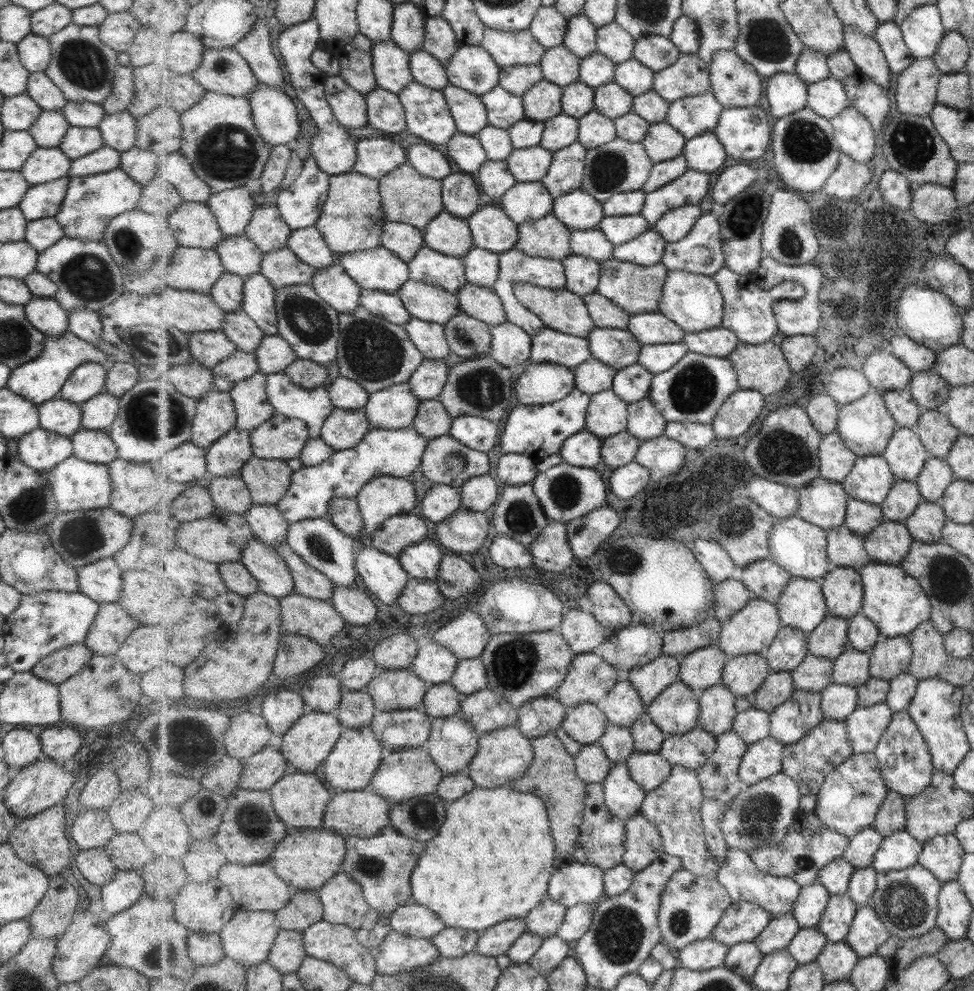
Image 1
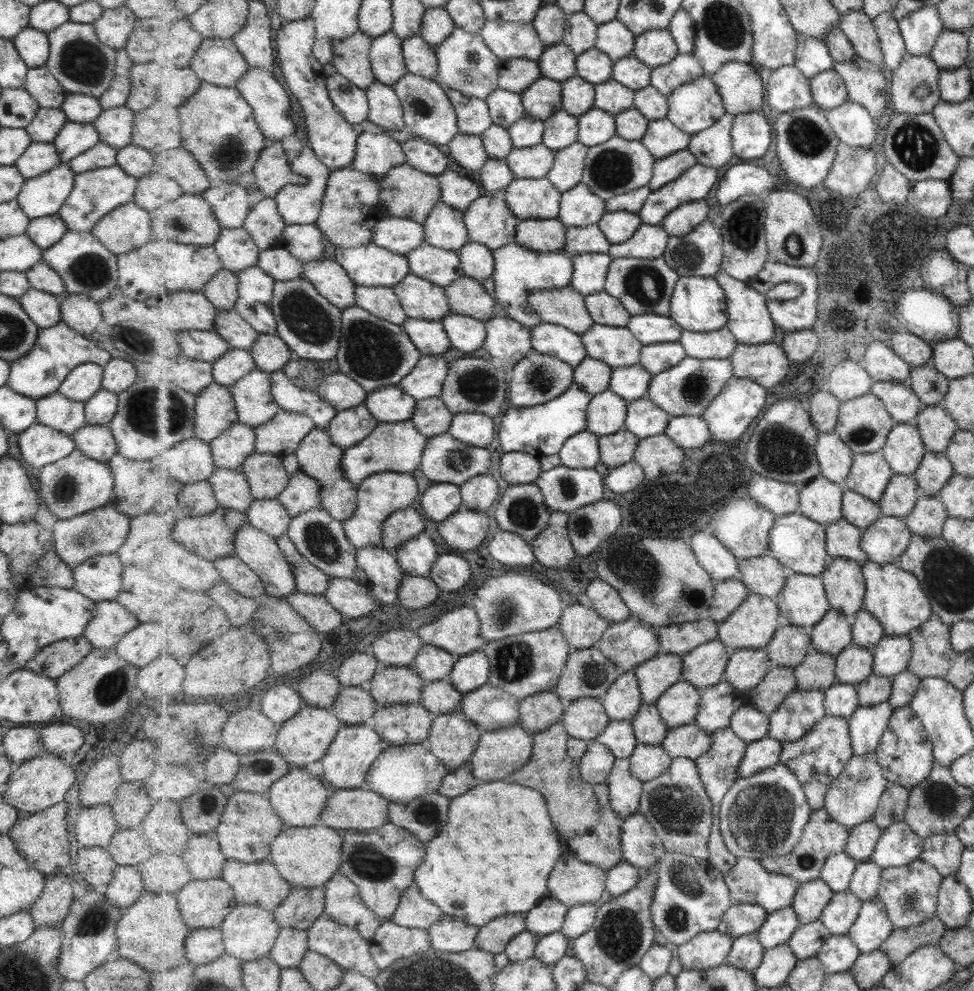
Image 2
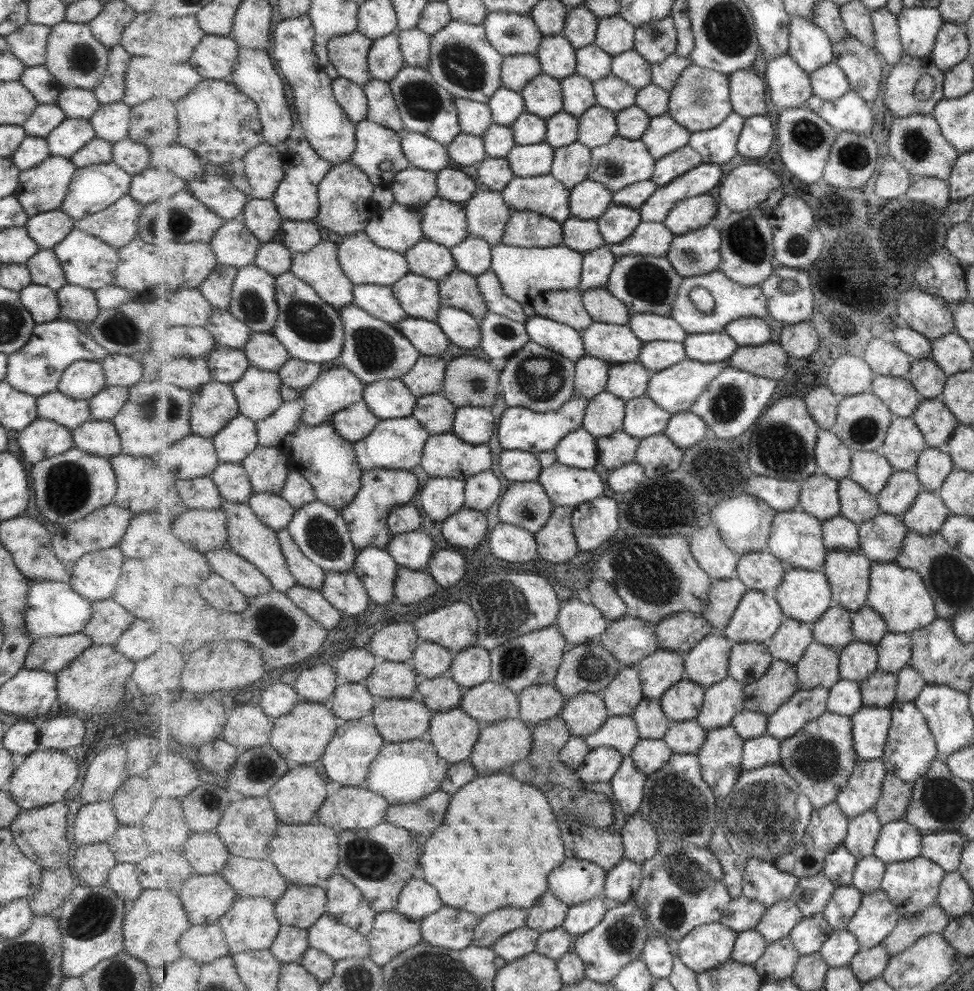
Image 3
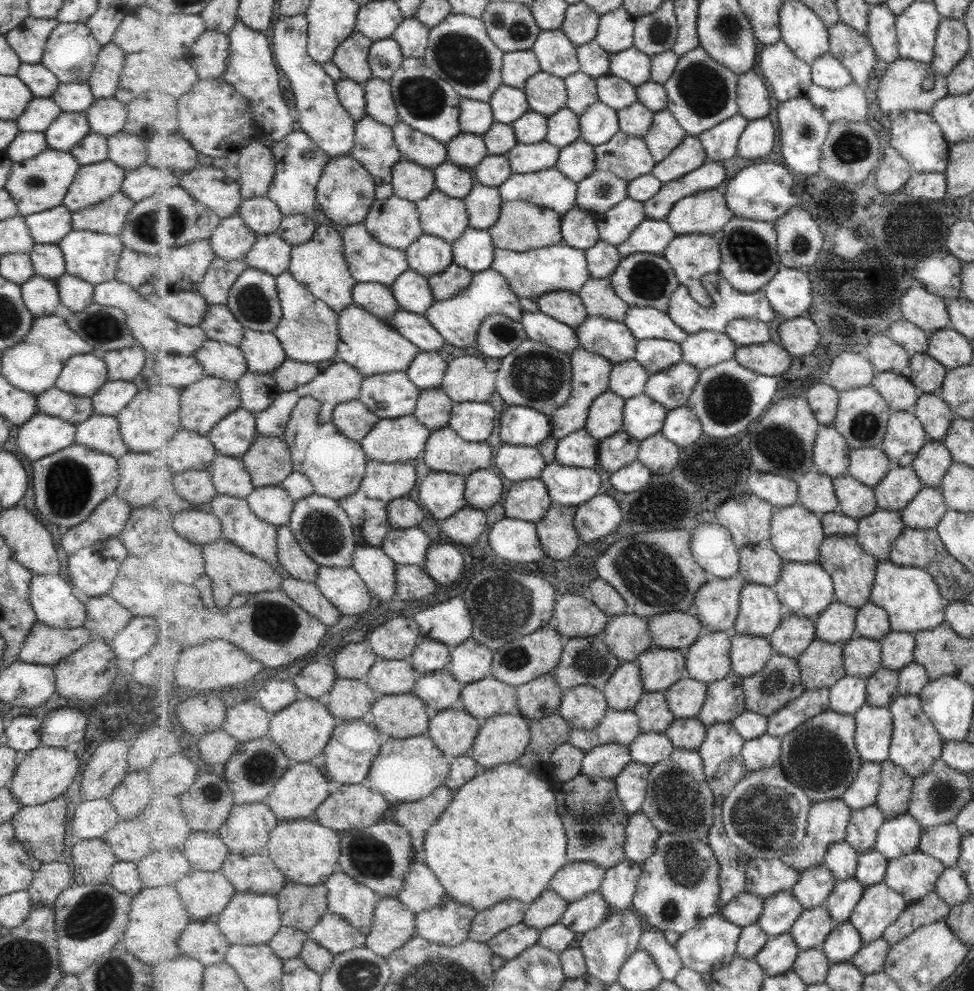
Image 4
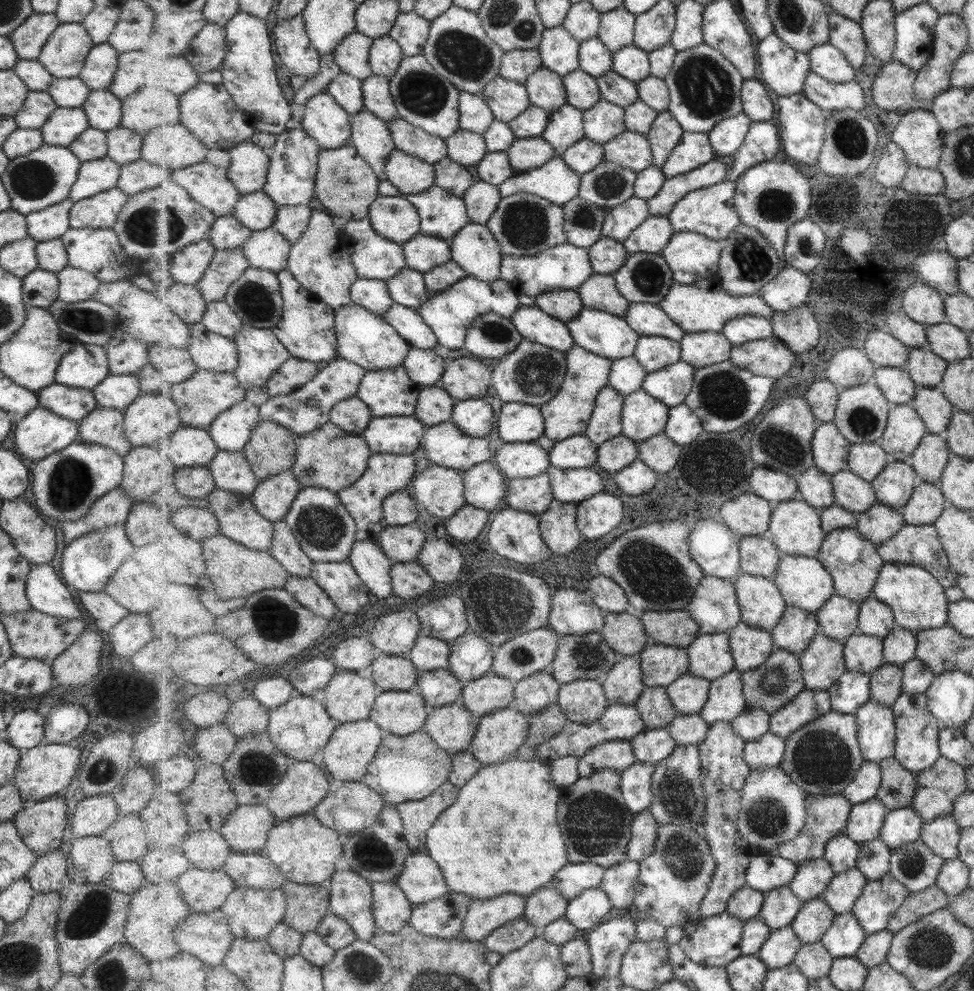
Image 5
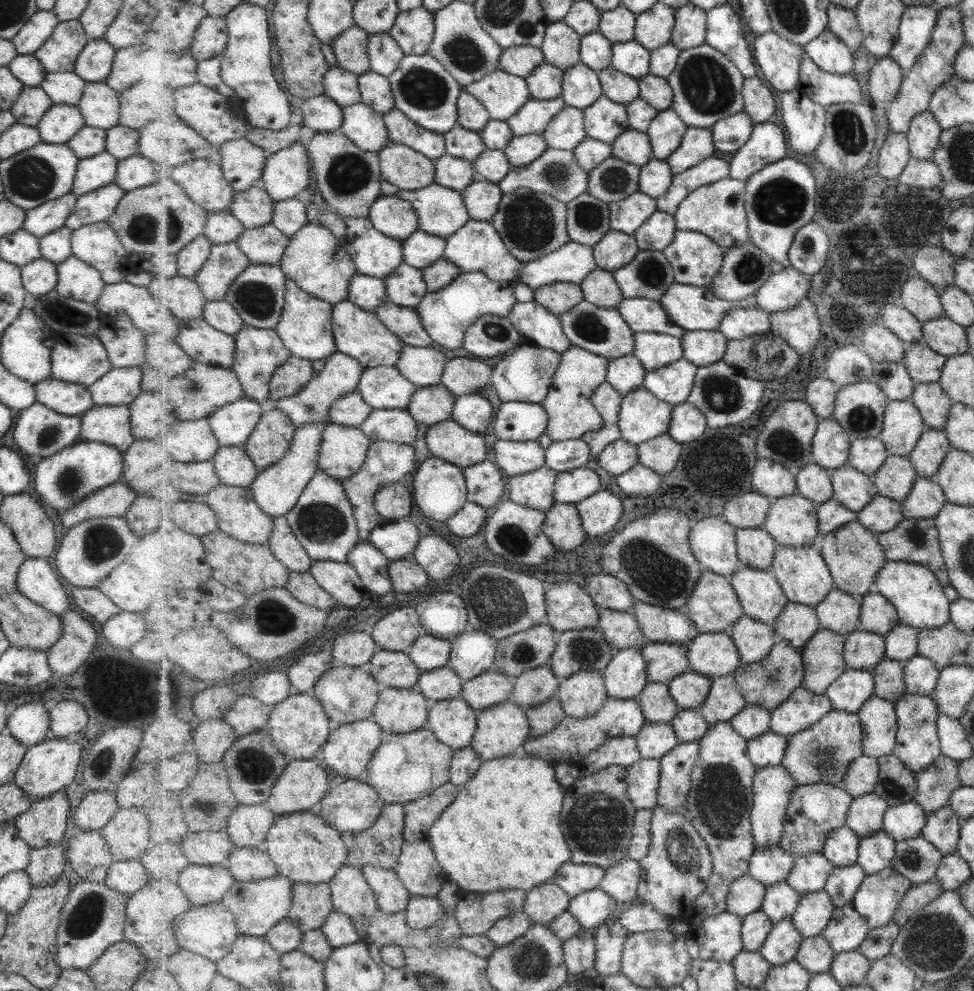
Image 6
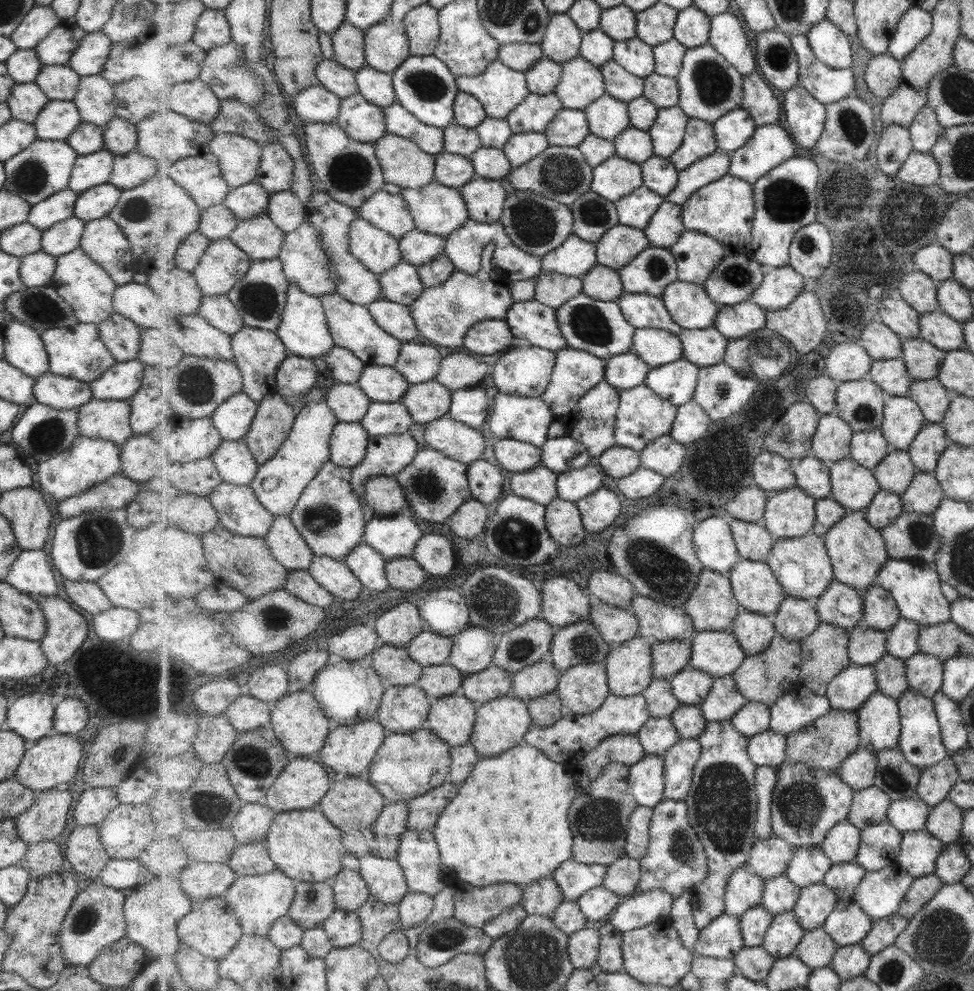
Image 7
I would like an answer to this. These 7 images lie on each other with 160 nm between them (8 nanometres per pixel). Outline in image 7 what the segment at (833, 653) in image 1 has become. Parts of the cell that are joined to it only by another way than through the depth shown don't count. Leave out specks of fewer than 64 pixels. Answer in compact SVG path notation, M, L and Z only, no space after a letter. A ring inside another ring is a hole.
M836 578L816 601L821 622L852 630L864 620L863 592Z

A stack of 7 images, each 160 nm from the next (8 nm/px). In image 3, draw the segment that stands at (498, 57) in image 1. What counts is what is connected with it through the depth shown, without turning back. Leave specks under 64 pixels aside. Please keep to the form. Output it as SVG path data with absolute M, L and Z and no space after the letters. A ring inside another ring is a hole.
M490 11L484 26L489 42L504 56L537 55L544 38L531 15Z

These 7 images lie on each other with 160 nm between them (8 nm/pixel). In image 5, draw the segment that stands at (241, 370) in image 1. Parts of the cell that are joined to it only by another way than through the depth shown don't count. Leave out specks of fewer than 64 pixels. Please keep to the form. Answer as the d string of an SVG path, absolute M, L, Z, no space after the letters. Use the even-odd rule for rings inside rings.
M202 322L191 326L190 355L198 369L235 373L240 352L233 338L211 332Z

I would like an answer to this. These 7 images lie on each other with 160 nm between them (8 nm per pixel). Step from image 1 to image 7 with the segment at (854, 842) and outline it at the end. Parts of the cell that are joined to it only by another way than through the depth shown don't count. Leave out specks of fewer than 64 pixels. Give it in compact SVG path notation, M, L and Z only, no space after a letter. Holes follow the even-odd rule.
M876 785L856 791L848 820L857 825L860 830L871 825L881 824L885 818L888 818L892 801L889 793L883 792Z

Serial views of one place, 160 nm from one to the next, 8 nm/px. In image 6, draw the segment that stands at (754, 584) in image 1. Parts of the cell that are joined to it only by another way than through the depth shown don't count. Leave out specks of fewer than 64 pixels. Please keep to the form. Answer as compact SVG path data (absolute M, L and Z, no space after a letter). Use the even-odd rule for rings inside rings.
M738 528L738 553L742 566L771 571L779 544L764 528Z

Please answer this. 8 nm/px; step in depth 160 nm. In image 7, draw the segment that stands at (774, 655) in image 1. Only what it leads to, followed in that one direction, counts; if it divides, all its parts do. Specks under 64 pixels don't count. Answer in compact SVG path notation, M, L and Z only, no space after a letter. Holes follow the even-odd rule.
M789 596L773 617L777 632L798 642L813 635L821 623L816 607L813 601Z

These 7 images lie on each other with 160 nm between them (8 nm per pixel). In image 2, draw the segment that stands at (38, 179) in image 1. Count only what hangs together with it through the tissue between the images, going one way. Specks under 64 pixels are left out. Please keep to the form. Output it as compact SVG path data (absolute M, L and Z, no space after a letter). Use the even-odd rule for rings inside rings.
M31 142L13 166L24 178L35 178L60 164L60 156L53 143Z

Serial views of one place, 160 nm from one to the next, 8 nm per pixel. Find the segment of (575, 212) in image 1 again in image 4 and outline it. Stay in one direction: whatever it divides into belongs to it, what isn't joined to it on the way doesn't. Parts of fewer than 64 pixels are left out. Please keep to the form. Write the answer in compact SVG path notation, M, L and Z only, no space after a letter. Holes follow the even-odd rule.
M596 170L578 183L576 206L594 215L607 212L629 196L629 180Z

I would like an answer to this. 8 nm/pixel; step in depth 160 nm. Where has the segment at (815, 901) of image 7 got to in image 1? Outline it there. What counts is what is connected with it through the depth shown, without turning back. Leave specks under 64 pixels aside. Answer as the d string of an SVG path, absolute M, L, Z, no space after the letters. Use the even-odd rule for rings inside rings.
M819 926L802 928L788 949L800 965L805 965L816 962L828 941L828 936L819 929Z

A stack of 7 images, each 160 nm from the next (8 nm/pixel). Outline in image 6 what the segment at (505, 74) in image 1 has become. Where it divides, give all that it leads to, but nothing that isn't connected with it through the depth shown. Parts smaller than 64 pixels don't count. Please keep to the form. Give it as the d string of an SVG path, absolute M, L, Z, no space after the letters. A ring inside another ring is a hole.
M523 45L504 49L500 58L500 68L517 76L527 77L545 63L541 47Z

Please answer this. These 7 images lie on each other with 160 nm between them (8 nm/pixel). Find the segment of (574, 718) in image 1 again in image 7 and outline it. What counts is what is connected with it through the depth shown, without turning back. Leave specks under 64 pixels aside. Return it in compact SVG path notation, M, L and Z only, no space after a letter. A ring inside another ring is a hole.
M587 661L562 672L559 687L555 692L561 697L565 711L577 715L589 715L601 708L611 694L608 675L607 664L594 661Z

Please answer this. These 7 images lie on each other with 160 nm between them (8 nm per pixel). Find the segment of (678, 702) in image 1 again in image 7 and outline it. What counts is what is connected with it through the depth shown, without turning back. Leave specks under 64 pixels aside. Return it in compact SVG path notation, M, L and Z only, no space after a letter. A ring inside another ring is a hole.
M691 667L678 672L670 679L673 694L681 703L699 706L704 703L715 682L715 677L709 673Z

